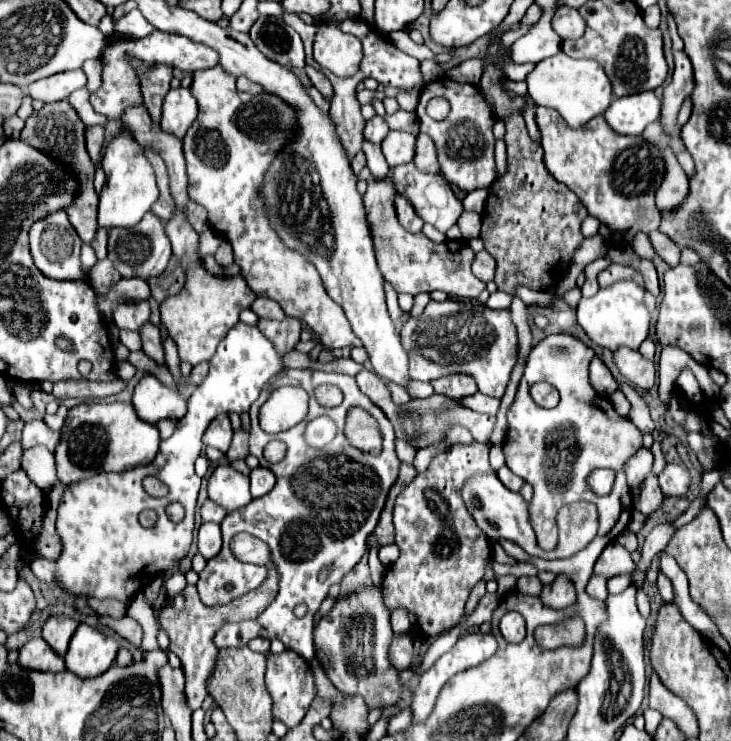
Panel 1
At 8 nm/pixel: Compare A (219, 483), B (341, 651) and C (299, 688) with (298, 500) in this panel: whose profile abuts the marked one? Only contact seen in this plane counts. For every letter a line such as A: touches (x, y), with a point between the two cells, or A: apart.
A: touches (241, 507)
B: touches (313, 640)
C: touches (298, 653)

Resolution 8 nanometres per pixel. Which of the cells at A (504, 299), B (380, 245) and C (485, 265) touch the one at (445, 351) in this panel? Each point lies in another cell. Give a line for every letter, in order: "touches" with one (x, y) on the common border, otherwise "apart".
A: touches (494, 308)
B: touches (461, 301)
C: apart

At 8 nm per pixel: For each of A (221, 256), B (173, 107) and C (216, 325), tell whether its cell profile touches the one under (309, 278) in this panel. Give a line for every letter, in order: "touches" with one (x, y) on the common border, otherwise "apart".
A: touches (232, 248)
B: touches (197, 112)
C: touches (247, 285)

